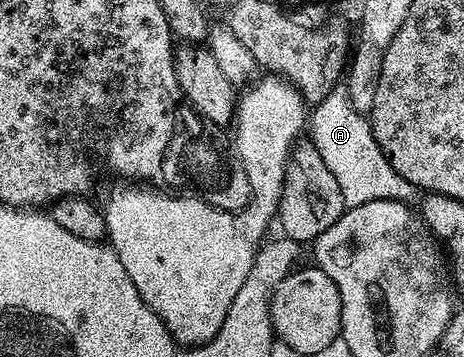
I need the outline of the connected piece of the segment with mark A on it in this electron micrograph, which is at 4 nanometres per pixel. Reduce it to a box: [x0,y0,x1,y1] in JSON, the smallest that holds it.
[308,86,415,208]

